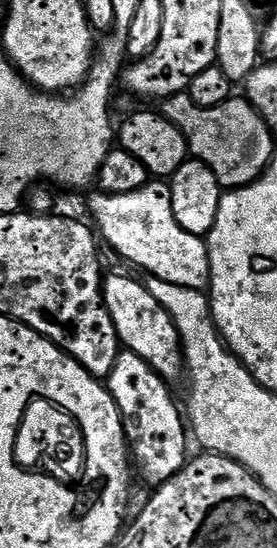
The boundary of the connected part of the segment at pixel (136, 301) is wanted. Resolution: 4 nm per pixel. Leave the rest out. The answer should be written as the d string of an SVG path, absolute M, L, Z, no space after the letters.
M113 273L104 278L103 292L105 306L115 323L118 342L128 352L139 355L167 383L182 380L185 373L185 357L181 353L179 331L167 311L159 307L159 302L140 280Z

